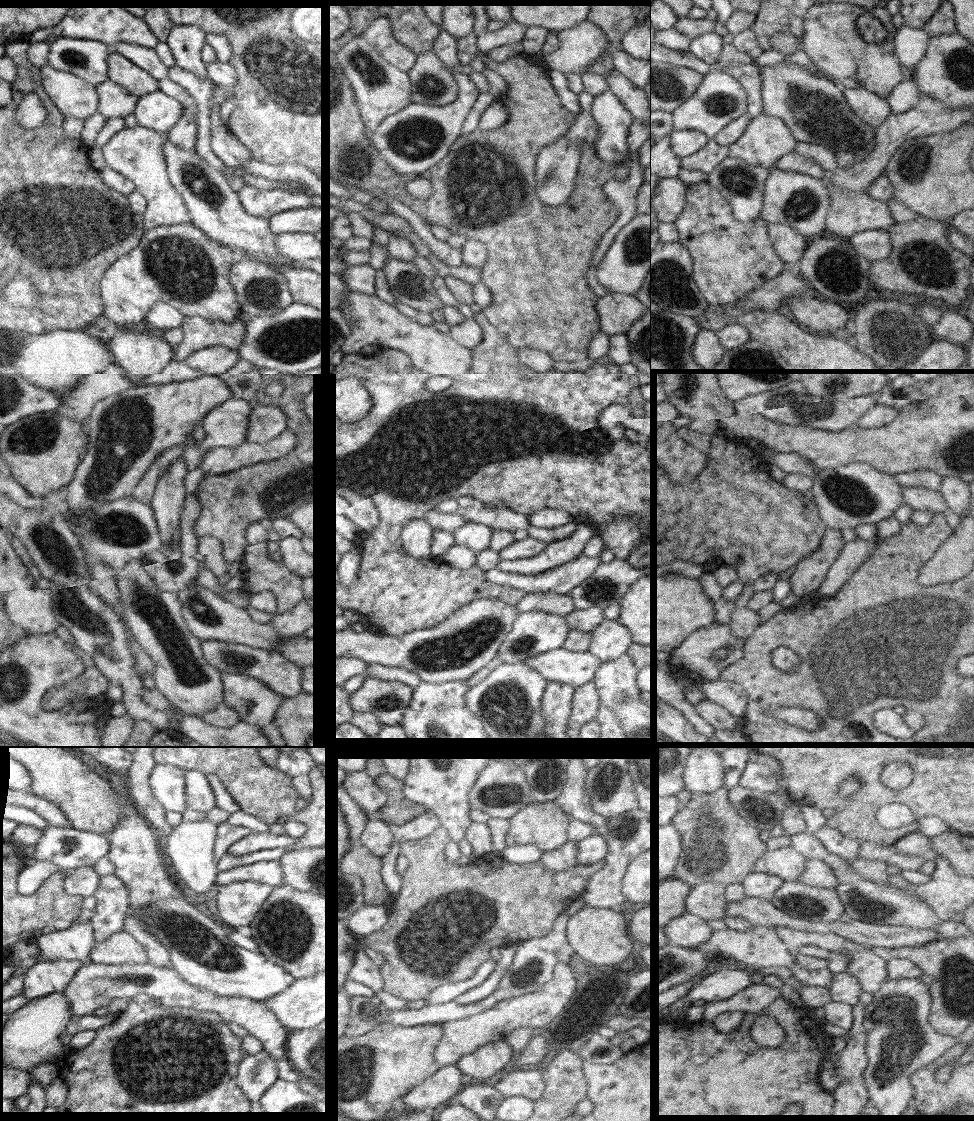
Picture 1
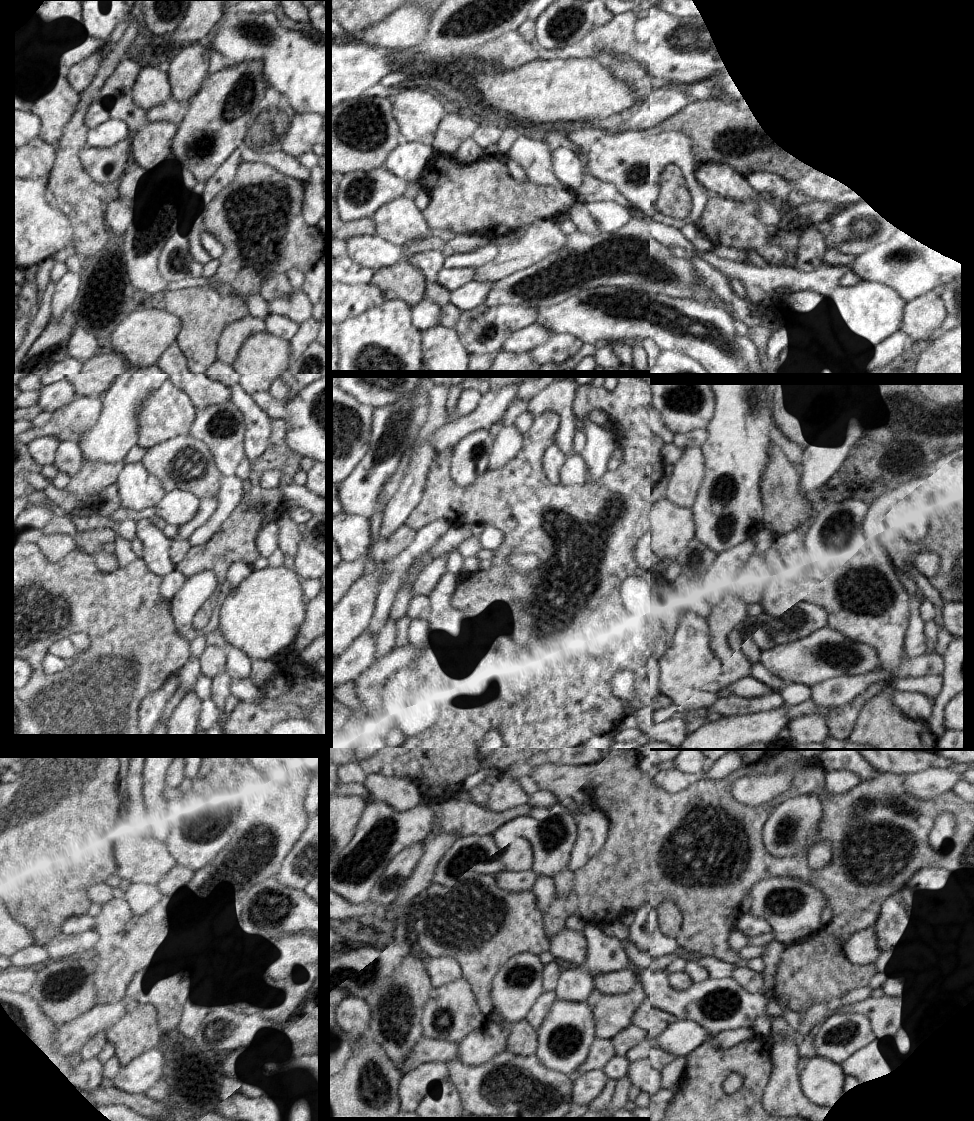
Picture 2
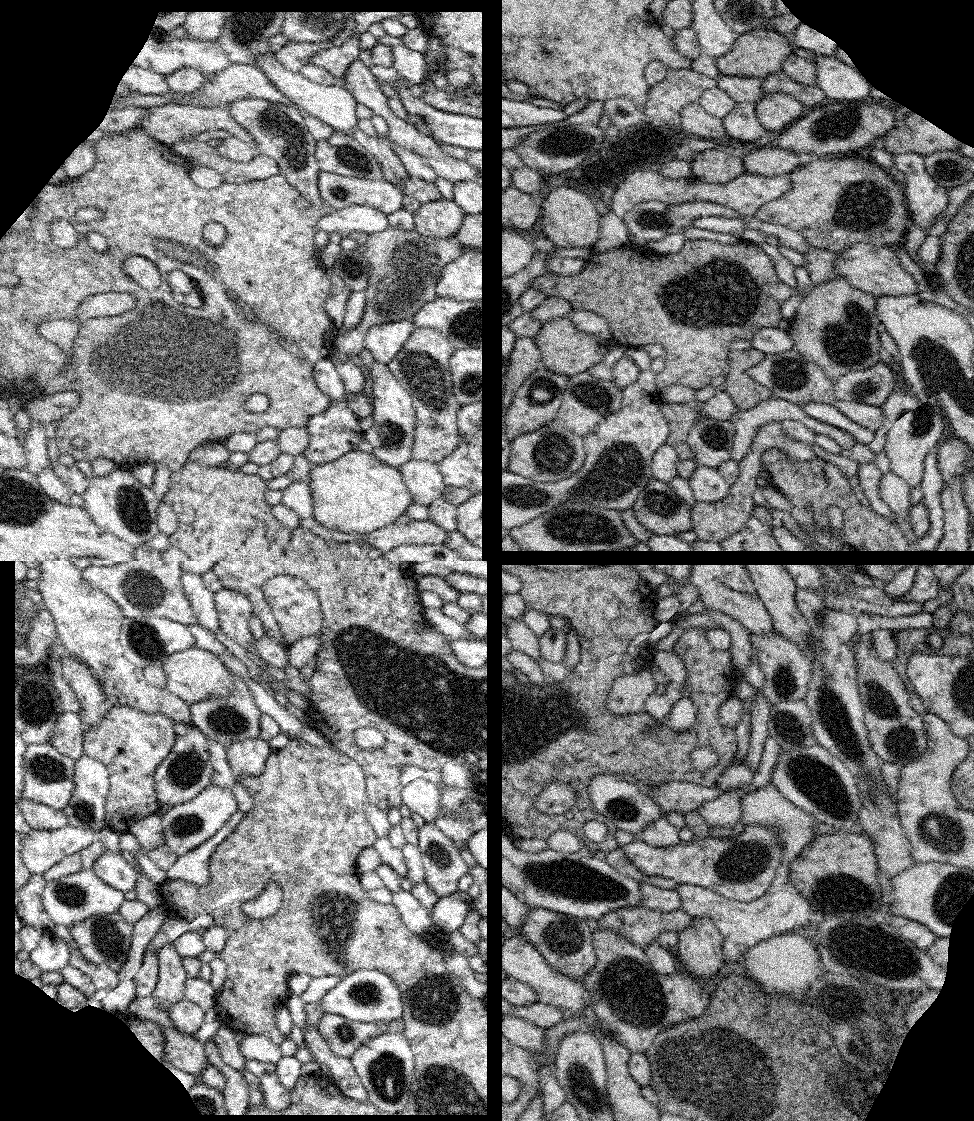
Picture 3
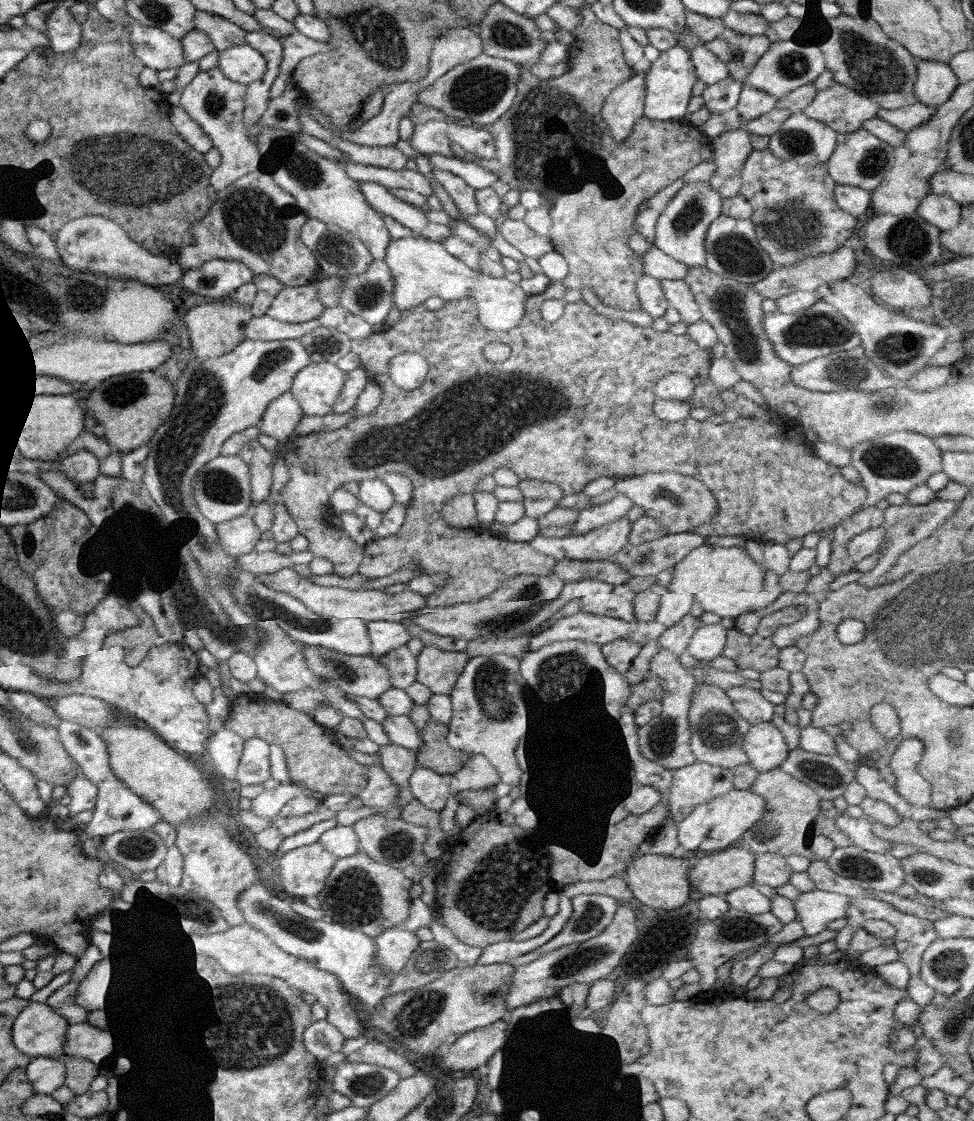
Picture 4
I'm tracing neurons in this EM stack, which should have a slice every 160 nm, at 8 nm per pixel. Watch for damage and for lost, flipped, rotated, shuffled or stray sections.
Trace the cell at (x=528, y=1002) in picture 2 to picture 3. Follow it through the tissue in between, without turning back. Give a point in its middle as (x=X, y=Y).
(x=85, y=809)

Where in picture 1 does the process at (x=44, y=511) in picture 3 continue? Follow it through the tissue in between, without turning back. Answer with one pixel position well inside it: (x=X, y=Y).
(x=938, y=433)

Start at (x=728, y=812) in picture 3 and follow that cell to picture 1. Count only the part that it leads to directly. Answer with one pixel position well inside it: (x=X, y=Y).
(x=169, y=498)

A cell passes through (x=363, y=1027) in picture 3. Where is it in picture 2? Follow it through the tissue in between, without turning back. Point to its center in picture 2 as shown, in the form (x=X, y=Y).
(x=792, y=906)

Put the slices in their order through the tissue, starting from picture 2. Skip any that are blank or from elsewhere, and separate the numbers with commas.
2, 4, 1, 3

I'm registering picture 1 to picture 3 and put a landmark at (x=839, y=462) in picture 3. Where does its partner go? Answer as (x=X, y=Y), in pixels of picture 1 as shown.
(x=239, y=816)

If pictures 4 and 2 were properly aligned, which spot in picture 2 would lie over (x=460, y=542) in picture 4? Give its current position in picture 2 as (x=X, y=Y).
(x=492, y=489)

